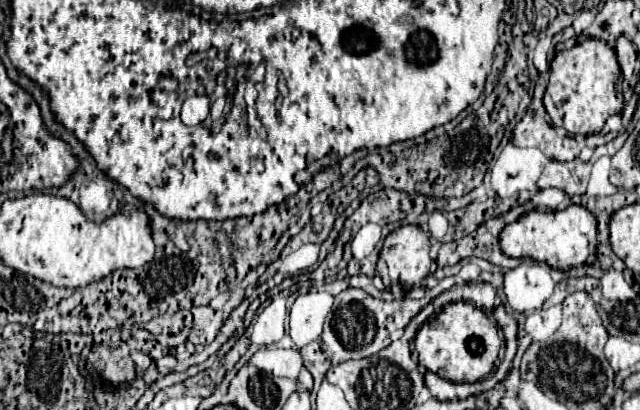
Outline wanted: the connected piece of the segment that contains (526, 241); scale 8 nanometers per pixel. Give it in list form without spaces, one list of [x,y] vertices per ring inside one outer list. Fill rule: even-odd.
[[[568,206],[566,210],[530,210],[516,222],[504,226],[500,232],[500,246],[506,256],[512,258],[532,258],[546,262],[552,268],[568,270],[584,264],[590,254],[596,252],[596,218],[584,206]]]

